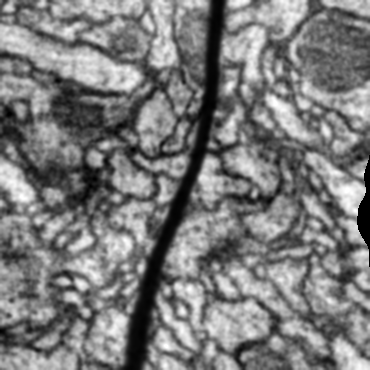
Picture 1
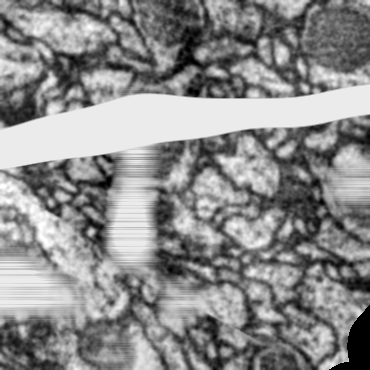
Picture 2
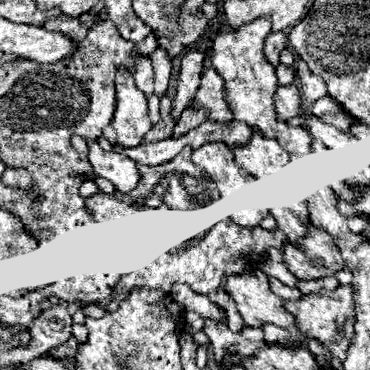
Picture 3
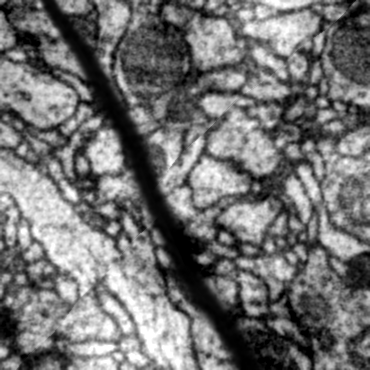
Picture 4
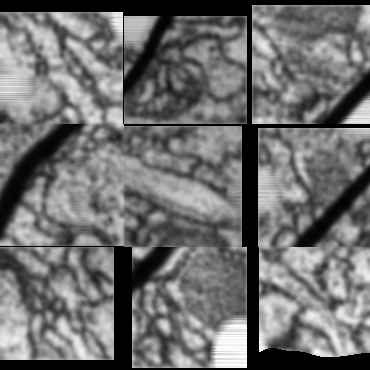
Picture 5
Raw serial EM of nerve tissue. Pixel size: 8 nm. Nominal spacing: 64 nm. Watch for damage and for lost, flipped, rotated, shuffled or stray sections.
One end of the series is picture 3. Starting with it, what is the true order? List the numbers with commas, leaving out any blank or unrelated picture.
3, 5, 1, 2, 4

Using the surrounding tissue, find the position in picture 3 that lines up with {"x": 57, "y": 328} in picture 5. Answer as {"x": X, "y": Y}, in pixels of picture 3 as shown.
{"x": 206, "y": 358}

